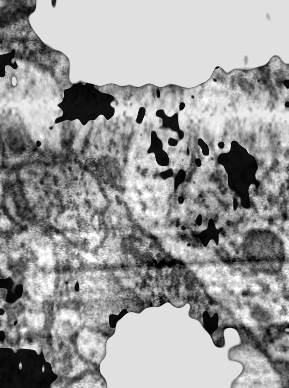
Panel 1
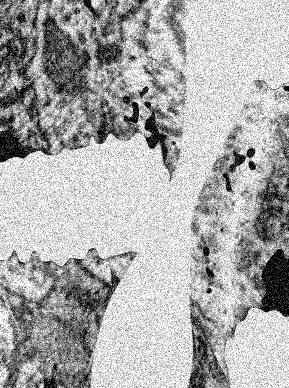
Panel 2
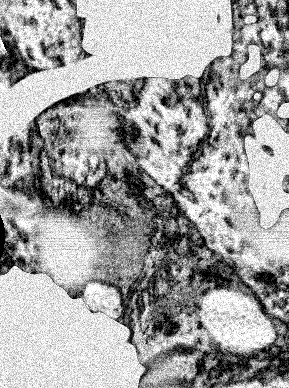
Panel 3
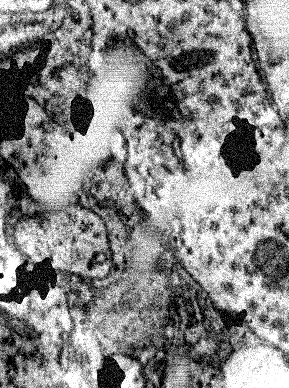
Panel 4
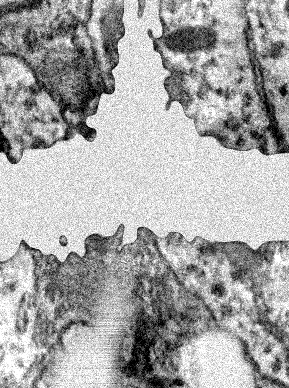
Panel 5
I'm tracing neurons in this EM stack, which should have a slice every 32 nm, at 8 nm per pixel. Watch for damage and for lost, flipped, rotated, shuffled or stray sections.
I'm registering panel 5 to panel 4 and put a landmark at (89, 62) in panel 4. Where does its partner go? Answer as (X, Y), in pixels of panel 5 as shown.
(85, 28)

